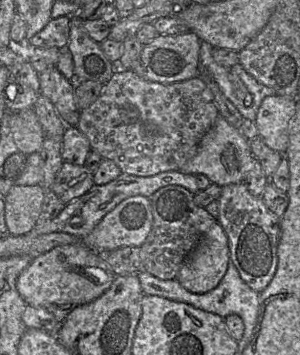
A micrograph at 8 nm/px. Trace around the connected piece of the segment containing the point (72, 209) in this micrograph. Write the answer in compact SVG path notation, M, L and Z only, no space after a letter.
M179 170L160 172L154 176L147 177L134 176L122 172L116 179L107 184L94 184L85 194L67 203L64 209L55 218L44 223L36 224L27 234L39 236L54 232L63 232L74 235L77 238L84 238L109 211L124 199L137 195L149 198L158 189L168 185L180 185L189 190L192 194L200 191L197 187L195 175L184 174Z

